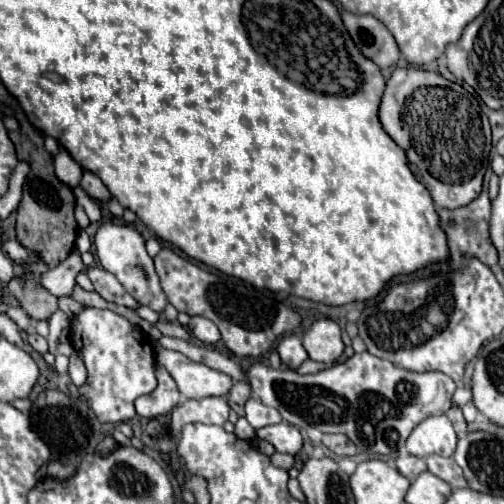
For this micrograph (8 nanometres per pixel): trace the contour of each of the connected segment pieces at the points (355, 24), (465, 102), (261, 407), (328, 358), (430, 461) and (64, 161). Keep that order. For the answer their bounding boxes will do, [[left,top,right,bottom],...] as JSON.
[[341,12,399,74],[377,68,491,210],[245,398,283,430],[303,318,343,364],[425,454,467,488],[53,148,83,188]]

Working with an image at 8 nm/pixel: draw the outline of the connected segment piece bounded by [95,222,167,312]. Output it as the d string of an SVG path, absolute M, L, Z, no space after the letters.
M113 222L101 224L95 234L95 250L101 266L107 272L111 272L139 304L149 306L155 312L163 312L163 308L167 306L167 296L159 284L159 276L153 268L153 260L145 250L145 240L133 226L127 226L127 224L119 226Z

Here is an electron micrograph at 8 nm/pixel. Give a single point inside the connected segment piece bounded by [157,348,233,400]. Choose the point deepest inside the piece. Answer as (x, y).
(194, 380)

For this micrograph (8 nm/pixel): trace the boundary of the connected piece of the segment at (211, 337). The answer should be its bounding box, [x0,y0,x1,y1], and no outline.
[189,316,221,344]

